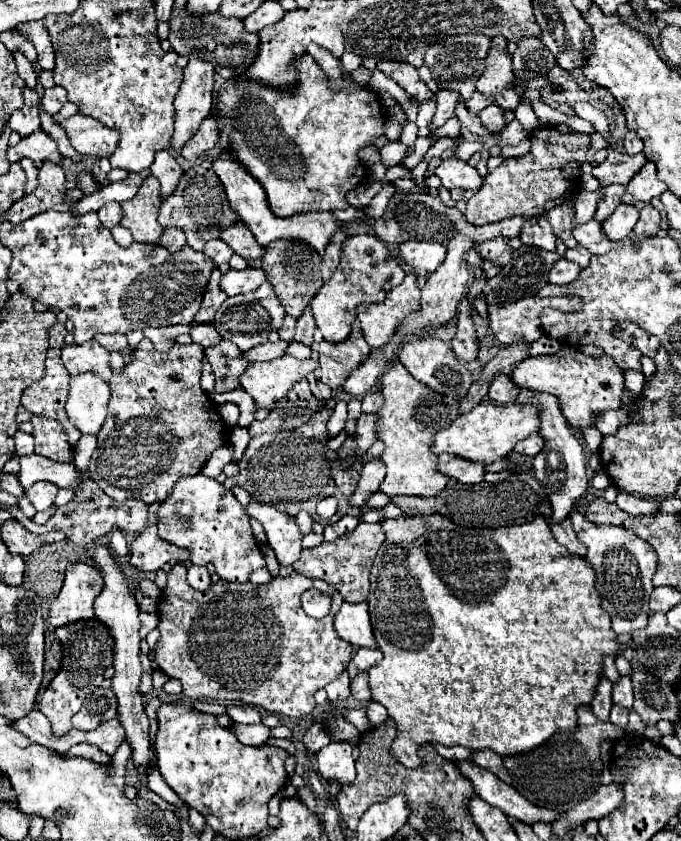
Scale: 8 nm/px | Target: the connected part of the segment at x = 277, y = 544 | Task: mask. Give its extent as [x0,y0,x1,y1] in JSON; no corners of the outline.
[246,499,302,565]

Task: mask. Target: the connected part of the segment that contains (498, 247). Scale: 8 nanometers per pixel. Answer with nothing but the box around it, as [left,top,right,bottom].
[474,237,512,265]

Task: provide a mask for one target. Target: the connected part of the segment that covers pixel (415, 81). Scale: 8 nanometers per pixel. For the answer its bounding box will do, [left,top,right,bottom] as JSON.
[378,61,436,103]

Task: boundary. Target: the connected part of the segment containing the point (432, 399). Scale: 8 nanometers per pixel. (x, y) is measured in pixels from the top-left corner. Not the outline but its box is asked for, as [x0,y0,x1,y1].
[376,361,460,497]

